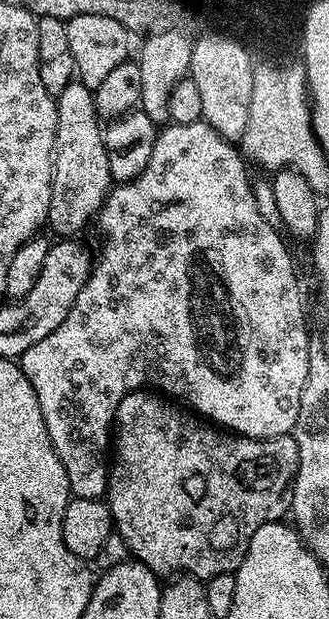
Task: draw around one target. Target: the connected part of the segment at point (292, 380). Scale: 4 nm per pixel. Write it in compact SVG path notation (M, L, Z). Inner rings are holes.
M204 119L182 125L166 124L157 134L157 142L151 151L151 163L147 163L145 170L133 181L114 184L95 218L95 225L101 228L105 242L101 245L101 257L99 253L87 283L83 283L83 291L79 291L79 299L75 299L75 307L71 307L71 315L67 315L67 319L63 319L63 323L59 323L59 327L47 335L47 339L39 339L35 347L19 358L23 375L27 375L31 387L35 387L35 399L39 399L39 411L43 411L47 435L67 471L69 491L73 497L104 498L105 490L109 488L110 462L97 457L97 441L103 440L108 433L110 436L113 417L121 400L128 393L146 387L184 403L194 414L208 419L214 426L242 437L264 439L292 434L295 419L299 415L299 399L303 399L303 383L307 383L311 334L305 322L305 301L301 298L297 269L285 246L286 238L274 225L267 223L263 215L259 215L251 176L245 170L245 165L246 158L239 152L238 146L219 135L219 131L215 131L215 127L208 125Z

